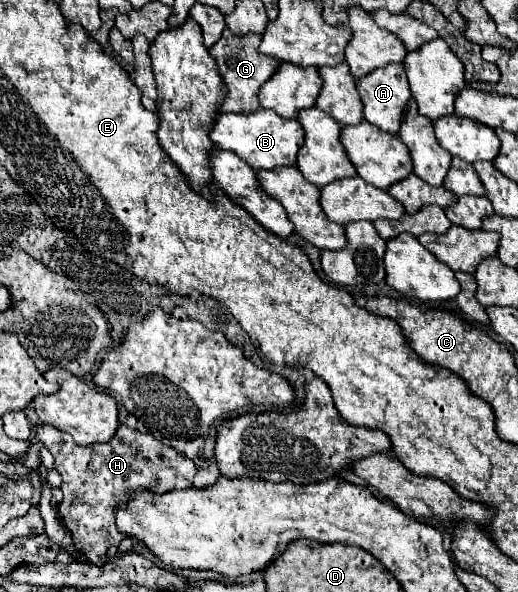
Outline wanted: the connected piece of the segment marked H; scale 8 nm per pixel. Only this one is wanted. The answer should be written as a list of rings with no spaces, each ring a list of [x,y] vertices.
[[[141,422],[123,424],[121,430],[107,444],[91,444],[79,446],[67,432],[57,430],[49,424],[41,424],[37,428],[39,440],[55,458],[55,470],[61,474],[63,484],[63,500],[57,506],[63,524],[73,536],[75,548],[79,548],[89,562],[101,566],[105,564],[105,552],[111,546],[117,546],[121,540],[129,538],[119,534],[115,524],[117,508],[125,506],[125,502],[133,500],[133,494],[141,490],[149,490],[153,494],[165,494],[171,490],[191,488],[193,476],[197,472],[195,464],[177,454],[169,444],[159,442],[151,434],[143,434],[145,430]]]

